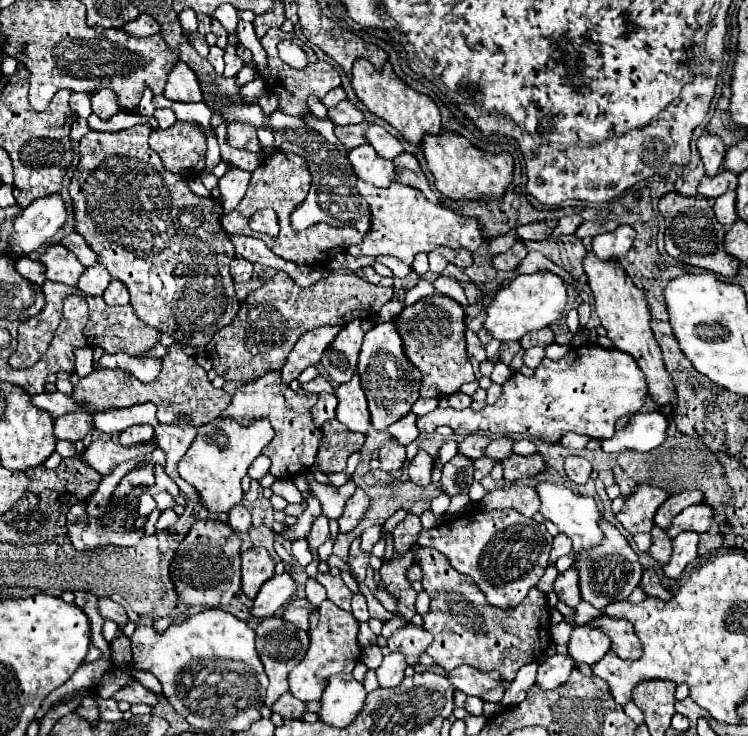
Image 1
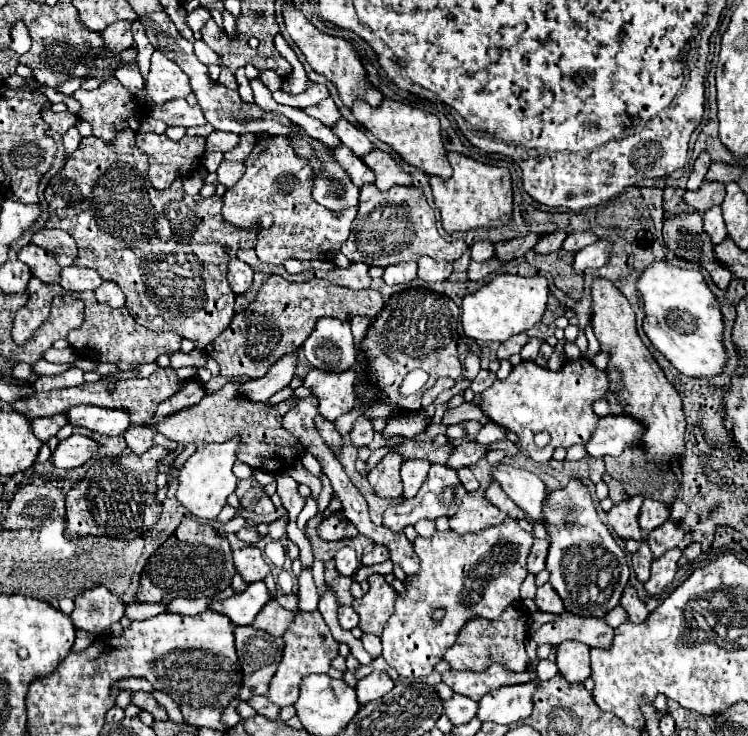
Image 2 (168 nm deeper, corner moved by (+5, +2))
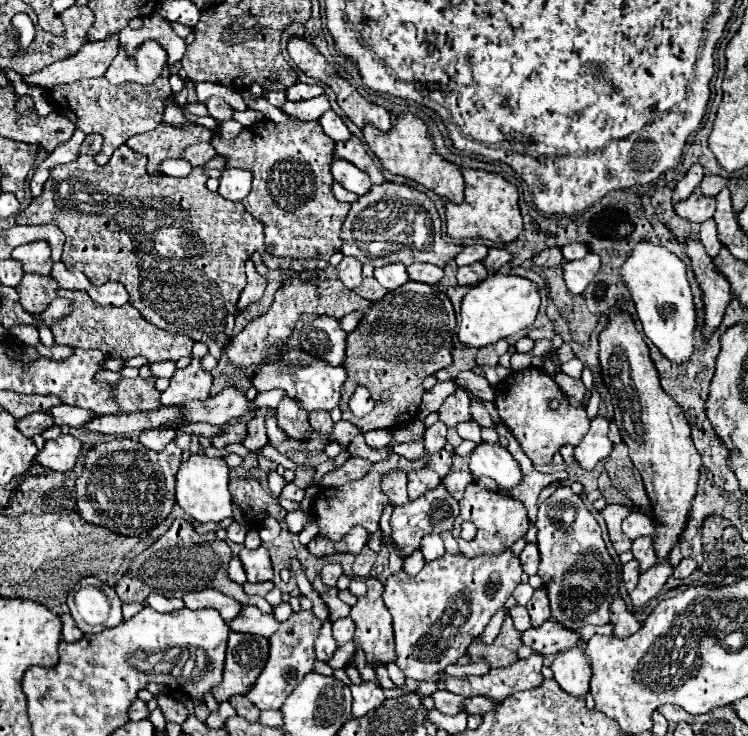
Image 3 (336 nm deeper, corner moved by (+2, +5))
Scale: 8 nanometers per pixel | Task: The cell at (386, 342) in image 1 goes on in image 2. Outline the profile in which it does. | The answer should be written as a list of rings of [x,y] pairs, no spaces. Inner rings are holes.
[[[361,416],[361,418],[357,418],[353,422],[353,428],[351,428],[349,434],[351,434],[351,444],[353,446],[367,446],[373,440],[373,436],[375,436],[371,420],[365,418],[365,416]]]

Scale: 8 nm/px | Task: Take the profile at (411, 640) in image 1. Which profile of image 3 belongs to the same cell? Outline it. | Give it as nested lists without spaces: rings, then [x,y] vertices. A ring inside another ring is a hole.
[[[508,547],[504,553],[498,553],[498,555],[480,555],[480,557],[464,557],[462,553],[458,555],[452,555],[452,553],[444,553],[442,557],[434,559],[434,561],[426,561],[424,569],[418,573],[418,575],[390,575],[388,581],[386,581],[386,587],[384,587],[384,603],[388,605],[390,613],[392,613],[392,619],[394,619],[394,637],[396,637],[396,665],[400,667],[400,671],[410,677],[410,679],[418,679],[418,681],[430,681],[434,675],[438,675],[440,671],[446,669],[446,665],[454,663],[458,657],[462,657],[468,649],[468,645],[472,643],[474,637],[478,637],[484,627],[488,625],[488,621],[492,619],[492,615],[504,607],[506,599],[514,593],[516,585],[520,583],[520,577],[522,577],[522,565],[520,565],[520,557],[512,553],[512,549]]]

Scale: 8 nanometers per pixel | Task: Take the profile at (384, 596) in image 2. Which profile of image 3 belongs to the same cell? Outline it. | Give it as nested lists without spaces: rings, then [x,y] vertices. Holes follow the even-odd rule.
[[[376,577],[364,579],[368,593],[358,599],[352,607],[350,617],[356,621],[354,641],[364,649],[368,663],[390,663],[394,661],[394,633],[392,615],[384,605],[384,585]]]

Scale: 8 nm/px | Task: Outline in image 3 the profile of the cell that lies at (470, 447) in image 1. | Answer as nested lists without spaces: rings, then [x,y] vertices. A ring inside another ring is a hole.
[[[390,451],[390,457],[384,459],[384,461],[378,461],[372,465],[370,473],[360,479],[360,481],[350,481],[346,485],[342,485],[340,489],[336,487],[330,487],[330,489],[320,489],[320,491],[326,491],[324,493],[318,493],[316,495],[316,501],[314,501],[314,515],[318,517],[318,523],[320,523],[320,535],[326,535],[330,537],[332,541],[338,541],[342,539],[352,527],[356,525],[362,525],[364,529],[368,529],[368,533],[374,533],[378,529],[378,521],[382,517],[382,511],[386,507],[386,503],[382,503],[382,489],[380,489],[380,479],[382,475],[386,475],[388,471],[392,469],[404,469],[404,471],[414,471],[414,469],[420,469],[428,463],[428,451],[424,451],[424,455],[416,461],[410,461],[406,457],[398,457],[398,453]],[[342,493],[348,493],[348,495],[342,495]],[[342,495],[342,497],[338,497]]]

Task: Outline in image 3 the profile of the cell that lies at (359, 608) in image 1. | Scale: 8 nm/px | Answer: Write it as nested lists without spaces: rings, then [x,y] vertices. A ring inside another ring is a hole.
[[[342,617],[340,621],[332,623],[334,639],[336,639],[338,645],[344,645],[344,643],[352,641],[354,639],[354,629],[356,629],[356,623],[350,617]]]

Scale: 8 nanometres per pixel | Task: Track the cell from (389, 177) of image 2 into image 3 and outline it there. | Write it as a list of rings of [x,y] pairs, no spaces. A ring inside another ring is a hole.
[[[352,137],[350,141],[340,141],[336,145],[336,157],[346,159],[350,163],[354,163],[358,169],[362,169],[364,173],[370,175],[370,181],[376,185],[386,183],[386,177],[382,173],[382,169],[376,165],[376,161],[372,159],[372,155],[368,155],[364,143],[358,137]]]

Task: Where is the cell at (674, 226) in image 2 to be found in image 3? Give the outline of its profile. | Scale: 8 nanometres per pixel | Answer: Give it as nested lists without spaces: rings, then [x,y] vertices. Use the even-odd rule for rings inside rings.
[[[692,233],[686,239],[686,255],[692,259],[692,269],[696,273],[696,279],[704,291],[704,307],[706,307],[706,327],[704,327],[704,337],[710,337],[710,333],[720,325],[724,317],[724,309],[728,307],[732,299],[732,291],[728,289],[728,279],[720,277],[712,265],[712,257],[704,251],[700,245],[700,239],[696,233]]]

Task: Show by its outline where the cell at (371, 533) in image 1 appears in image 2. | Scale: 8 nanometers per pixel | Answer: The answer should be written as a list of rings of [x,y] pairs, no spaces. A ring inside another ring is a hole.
[[[341,548],[335,554],[335,568],[341,576],[353,576],[353,572],[357,570],[357,556],[353,548]]]

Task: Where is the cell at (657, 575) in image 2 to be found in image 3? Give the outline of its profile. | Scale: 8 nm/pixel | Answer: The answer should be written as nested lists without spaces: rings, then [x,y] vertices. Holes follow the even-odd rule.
[[[664,559],[662,563],[656,563],[652,569],[642,573],[638,587],[630,593],[634,607],[642,607],[650,599],[654,599],[658,595],[658,591],[664,587],[666,579],[672,575],[672,571],[674,571],[674,567],[670,565],[670,559]]]

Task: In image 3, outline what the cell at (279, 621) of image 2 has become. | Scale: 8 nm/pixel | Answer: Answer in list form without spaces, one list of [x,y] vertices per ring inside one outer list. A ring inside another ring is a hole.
[[[248,605],[242,609],[242,613],[228,623],[232,631],[240,631],[240,633],[252,633],[252,635],[264,635],[270,637],[272,633],[278,631],[280,621],[276,621],[274,613],[260,613],[260,609]]]

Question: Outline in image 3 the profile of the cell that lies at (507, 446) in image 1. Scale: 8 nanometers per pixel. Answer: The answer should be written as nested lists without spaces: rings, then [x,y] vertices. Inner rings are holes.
[[[446,449],[434,453],[434,455],[430,457],[430,461],[428,461],[426,467],[430,467],[432,471],[436,471],[440,477],[446,477],[446,473],[448,473],[450,467],[452,467],[452,453],[448,453]]]

